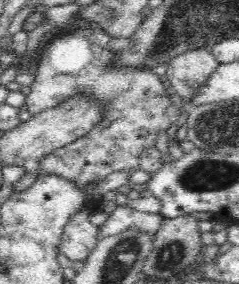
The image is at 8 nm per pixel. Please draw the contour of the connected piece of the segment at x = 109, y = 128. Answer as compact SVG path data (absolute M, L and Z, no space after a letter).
M82 24L79 29L86 40L90 41L93 50L93 60L88 67L82 68L77 74L60 74L50 65L43 55L38 59L36 75L29 86L30 93L25 100L24 109L33 115L60 106L74 94L87 94L104 103L103 110L107 113L101 116L100 122L88 134L78 140L53 150L34 166L26 167L26 172L37 169L40 175L54 174L75 182L82 190L92 190L110 173L121 170L145 170L156 173L162 166L163 154L156 148L156 138L162 130L168 130L177 122L180 112L170 101L162 80L153 70L148 68L115 68L112 69L112 58L119 52L107 52L112 37L106 33L102 25Z

